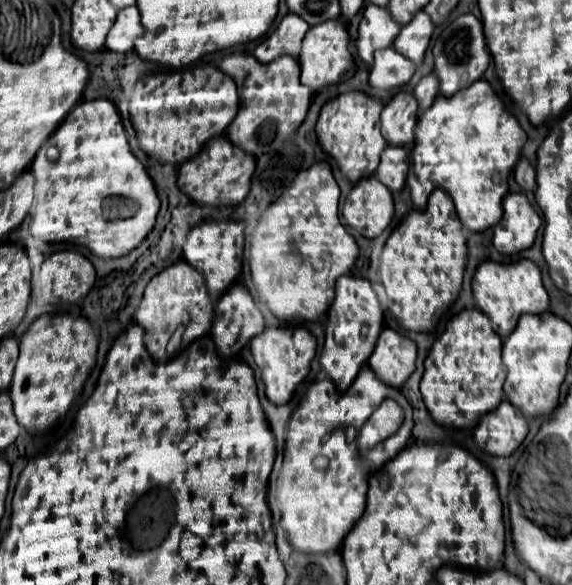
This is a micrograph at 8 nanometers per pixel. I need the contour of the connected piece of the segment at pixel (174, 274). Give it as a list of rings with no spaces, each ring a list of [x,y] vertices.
[[[175,263],[167,269],[163,269],[159,275],[155,275],[143,295],[143,301],[137,309],[137,323],[145,329],[145,347],[149,355],[157,363],[167,361],[167,341],[175,333],[179,325],[185,325],[183,333],[183,345],[189,345],[193,339],[209,333],[209,327],[215,316],[214,303],[211,303],[207,295],[207,287],[203,281],[203,275],[189,267],[189,263]]]

